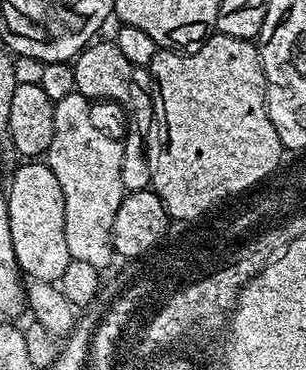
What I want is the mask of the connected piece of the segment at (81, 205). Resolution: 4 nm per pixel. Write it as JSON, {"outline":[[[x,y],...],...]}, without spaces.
{"outline":[[[78,92],[65,96],[55,103],[53,112],[53,144],[49,144],[45,161],[47,167],[57,176],[57,184],[61,184],[61,196],[64,200],[65,244],[69,248],[69,256],[76,262],[84,262],[87,266],[104,268],[113,259],[111,245],[111,228],[113,216],[117,208],[121,208],[124,196],[121,184],[121,160],[123,144],[118,137],[110,138],[97,123],[91,119],[92,103]]]}

